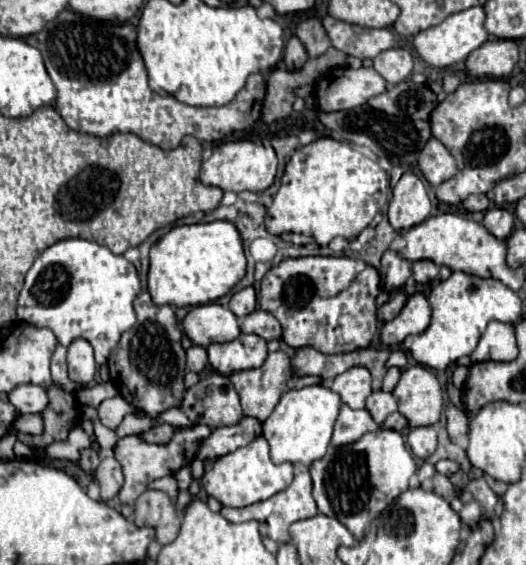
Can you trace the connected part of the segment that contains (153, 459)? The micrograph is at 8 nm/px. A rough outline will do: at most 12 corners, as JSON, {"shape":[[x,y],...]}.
{"shape":[[208,426],[176,430],[164,446],[126,436],[120,502],[132,506],[152,480],[196,458]]}

